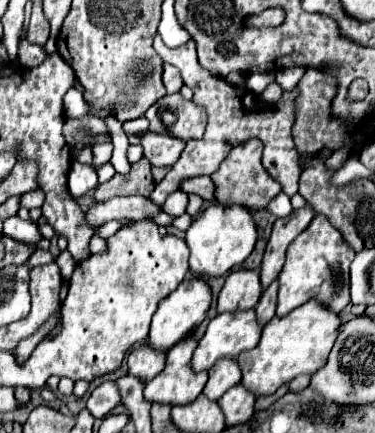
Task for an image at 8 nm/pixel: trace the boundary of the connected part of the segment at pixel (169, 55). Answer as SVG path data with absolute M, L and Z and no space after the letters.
M159 34L153 41L155 51L162 57L164 63L170 63L180 69L184 85L188 85L194 91L194 103L204 107L208 113L208 127L202 139L190 139L180 155L180 159L174 163L174 167L168 171L168 175L156 183L150 201L154 205L162 205L170 193L178 189L178 183L188 177L200 177L200 175L212 175L222 159L230 153L232 147L246 143L248 139L260 139L264 145L262 165L267 172L282 185L282 193L288 197L298 193L298 177L300 177L300 165L298 165L298 151L294 147L292 139L292 125L296 115L296 97L298 89L282 91L280 101L276 103L264 103L260 97L256 97L254 91L246 87L234 87L226 83L222 77L214 77L206 69L200 67L196 57L196 45L194 41L188 41L186 45L178 49L168 48Z

